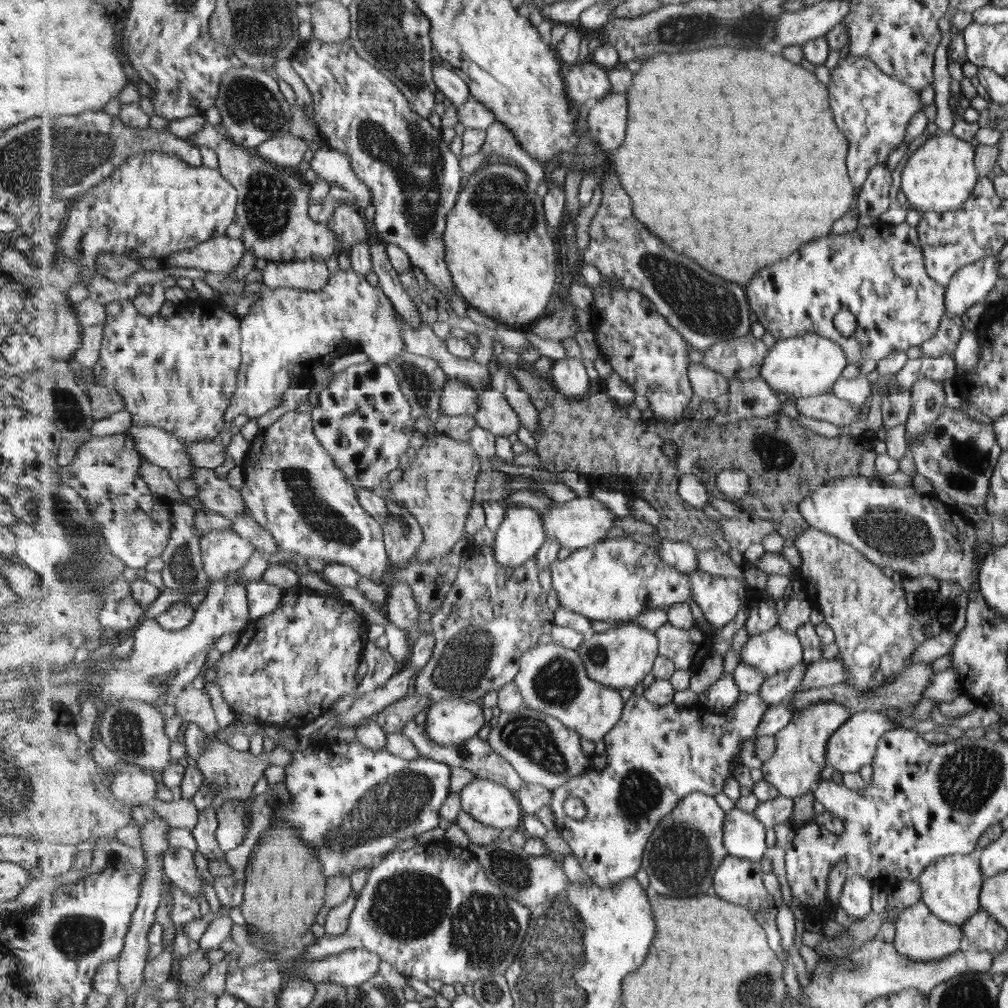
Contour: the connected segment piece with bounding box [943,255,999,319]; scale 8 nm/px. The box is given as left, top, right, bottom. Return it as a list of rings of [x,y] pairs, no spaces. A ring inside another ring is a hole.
[[[997,255],[981,257],[957,271],[944,286],[944,316],[952,319],[961,316],[969,307],[980,303],[995,286],[997,278]]]

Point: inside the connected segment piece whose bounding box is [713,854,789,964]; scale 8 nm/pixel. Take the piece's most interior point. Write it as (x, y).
(740, 881)

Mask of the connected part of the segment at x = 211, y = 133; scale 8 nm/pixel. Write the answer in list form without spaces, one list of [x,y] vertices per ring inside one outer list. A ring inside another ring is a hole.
[[[205,123],[205,126],[198,132],[194,138],[187,140],[198,145],[206,145],[211,148],[218,157],[219,169],[222,175],[235,185],[238,190],[238,223],[244,230],[243,240],[247,247],[250,247],[251,254],[255,258],[264,258],[267,262],[287,263],[292,261],[317,260],[326,261],[333,253],[338,253],[340,243],[337,235],[329,228],[328,223],[319,223],[309,218],[309,206],[311,206],[311,197],[309,194],[311,183],[307,183],[302,176],[294,169],[277,165],[254,151],[245,149],[237,143],[234,143],[227,135],[219,134],[213,127],[213,124]]]

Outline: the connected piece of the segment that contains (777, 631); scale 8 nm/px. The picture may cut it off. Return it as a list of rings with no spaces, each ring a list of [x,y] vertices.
[[[775,626],[751,636],[741,652],[741,660],[772,677],[802,664],[803,648],[796,632]]]

